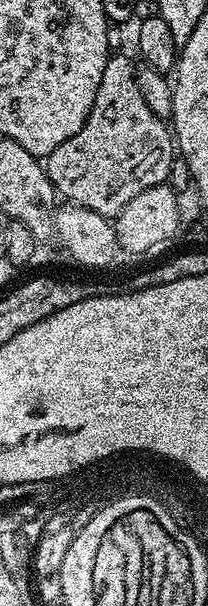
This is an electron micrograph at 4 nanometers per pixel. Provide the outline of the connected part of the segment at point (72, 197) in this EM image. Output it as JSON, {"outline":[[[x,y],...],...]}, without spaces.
{"outline":[[[114,54],[107,59],[104,66],[104,78],[100,78],[100,90],[96,90],[96,98],[92,102],[92,110],[88,114],[84,126],[80,126],[80,130],[76,134],[72,134],[72,138],[68,138],[68,142],[56,146],[56,150],[52,150],[49,156],[45,157],[44,167],[46,169],[46,177],[50,179],[50,184],[54,187],[55,193],[63,201],[78,204],[82,208],[87,208],[107,218],[116,218],[124,210],[124,206],[128,206],[128,202],[132,202],[132,198],[136,198],[136,194],[144,194],[144,190],[148,190],[152,186],[167,183],[171,179],[169,177],[170,167],[173,166],[174,160],[176,164],[176,145],[171,129],[168,127],[167,121],[156,118],[156,114],[152,114],[152,110],[148,110],[148,102],[144,102],[144,94],[140,94],[136,64],[133,64],[126,56]]]}

